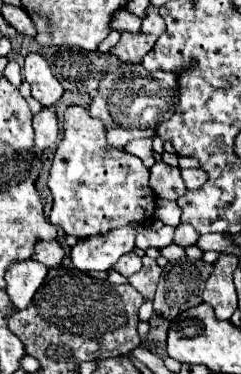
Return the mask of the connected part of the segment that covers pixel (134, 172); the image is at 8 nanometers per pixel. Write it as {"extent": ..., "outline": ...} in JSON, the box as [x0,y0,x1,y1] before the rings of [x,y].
{"extent":[49,107,157,239],"outline":[[[69,107],[65,111],[63,141],[53,157],[49,189],[53,193],[49,221],[77,239],[107,233],[129,223],[143,223],[153,217],[157,201],[149,185],[149,169],[143,161],[111,147],[103,121],[93,119],[83,107]]]}

